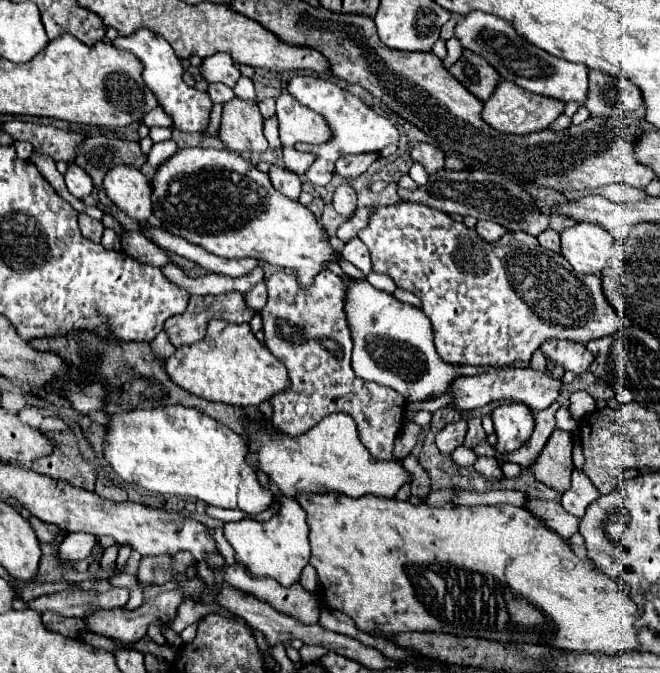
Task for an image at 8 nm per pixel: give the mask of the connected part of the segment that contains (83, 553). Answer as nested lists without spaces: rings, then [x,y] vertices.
[[[70,533],[64,537],[60,545],[60,561],[62,559],[86,559],[92,555],[98,539],[90,533]]]

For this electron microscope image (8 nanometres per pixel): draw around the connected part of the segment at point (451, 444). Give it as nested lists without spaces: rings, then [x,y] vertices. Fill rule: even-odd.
[[[456,421],[456,423],[448,423],[444,429],[440,429],[436,433],[436,447],[450,455],[456,447],[460,447],[464,443],[464,435],[466,435],[468,427],[466,427],[466,421]]]

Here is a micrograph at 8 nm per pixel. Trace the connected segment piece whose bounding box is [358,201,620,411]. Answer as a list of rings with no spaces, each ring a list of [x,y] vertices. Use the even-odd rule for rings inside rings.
[[[400,201],[396,205],[378,207],[368,227],[364,227],[358,237],[370,249],[372,269],[376,273],[392,277],[400,289],[406,289],[422,299],[422,311],[432,323],[434,347],[440,353],[440,359],[456,365],[488,367],[482,375],[460,377],[454,381],[452,393],[458,409],[476,409],[502,399],[520,401],[534,411],[546,409],[558,397],[558,391],[554,391],[556,381],[548,381],[550,387],[542,387],[542,379],[536,381],[532,369],[514,369],[510,363],[528,361],[546,339],[588,343],[620,329],[618,313],[606,301],[600,283],[594,283],[594,275],[574,273],[570,263],[560,253],[542,249],[538,239],[528,233],[504,233],[498,243],[488,243],[482,241],[474,229],[468,229],[464,223],[454,221],[446,213],[426,209],[426,205],[418,205],[414,201]]]

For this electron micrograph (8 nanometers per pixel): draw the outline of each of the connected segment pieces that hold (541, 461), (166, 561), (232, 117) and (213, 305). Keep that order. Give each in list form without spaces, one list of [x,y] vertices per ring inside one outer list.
[[[554,429],[550,441],[538,455],[536,465],[530,467],[530,473],[554,491],[564,493],[570,489],[572,469],[572,437],[566,431]]]
[[[186,551],[176,555],[162,555],[162,557],[142,557],[136,579],[142,589],[150,585],[164,585],[172,577],[186,573],[190,565],[196,565],[196,561]]]
[[[234,97],[224,103],[218,135],[230,151],[262,153],[268,149],[268,141],[262,133],[262,121],[264,117],[258,113],[258,105],[254,101]]]
[[[222,293],[218,297],[190,297],[190,303],[184,313],[174,315],[166,321],[164,331],[170,335],[170,341],[178,345],[190,345],[202,339],[206,323],[210,319],[224,319],[232,323],[248,323],[254,317],[254,309],[244,303],[242,293]]]

